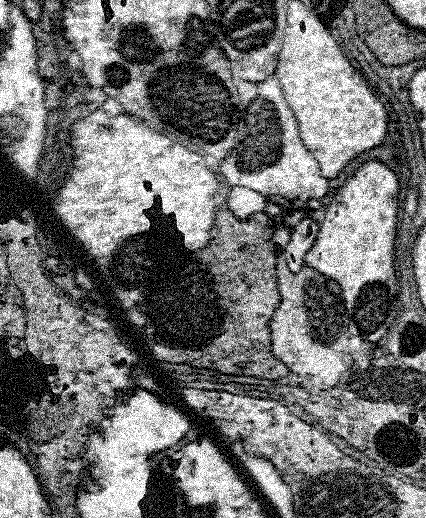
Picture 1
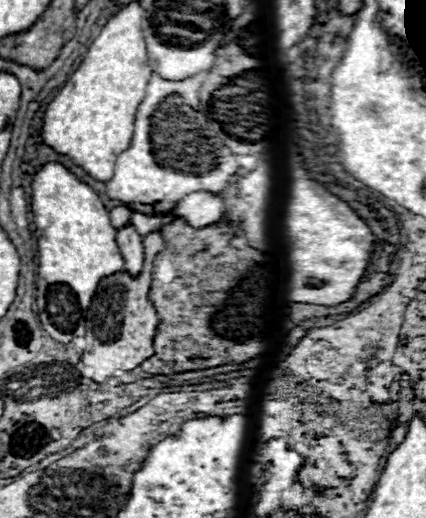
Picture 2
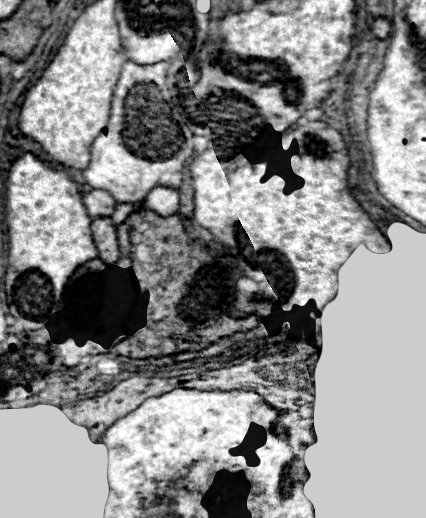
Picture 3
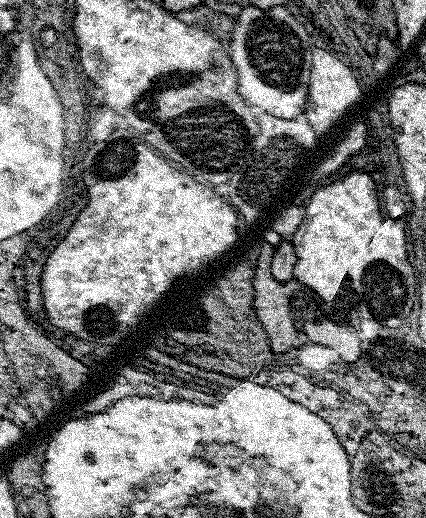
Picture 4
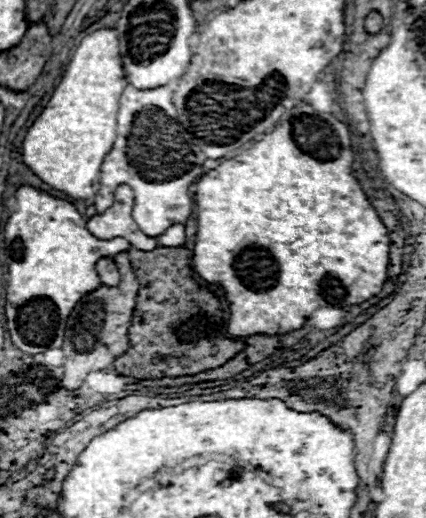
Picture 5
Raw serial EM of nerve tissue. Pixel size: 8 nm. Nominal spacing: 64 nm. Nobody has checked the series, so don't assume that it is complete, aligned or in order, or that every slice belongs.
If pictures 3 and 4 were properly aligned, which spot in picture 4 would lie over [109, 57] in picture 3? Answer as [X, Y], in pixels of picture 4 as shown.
[318, 108]

